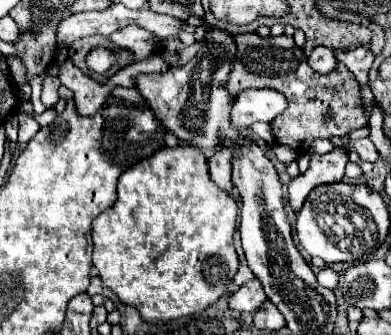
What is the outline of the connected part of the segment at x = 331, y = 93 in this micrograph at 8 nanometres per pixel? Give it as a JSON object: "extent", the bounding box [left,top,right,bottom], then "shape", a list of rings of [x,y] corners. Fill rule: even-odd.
{"extent":[227,34,365,154],"shape":[[[239,34],[239,36],[235,36],[235,46],[237,46],[237,54],[233,56],[233,70],[229,72],[229,80],[227,80],[229,94],[237,96],[239,90],[245,90],[245,88],[271,88],[271,90],[277,90],[277,92],[285,94],[285,98],[291,104],[291,109],[285,109],[271,123],[275,142],[293,148],[297,154],[307,154],[311,150],[311,142],[315,138],[329,140],[333,136],[347,136],[351,130],[365,126],[365,114],[361,110],[361,98],[359,98],[359,82],[355,80],[353,72],[347,70],[343,64],[339,64],[327,76],[317,74],[313,68],[309,68],[307,60],[303,58],[303,50],[287,34],[265,36],[265,38],[261,38],[259,34]],[[325,110],[335,112],[335,116],[329,118],[327,122],[323,120]]]}

